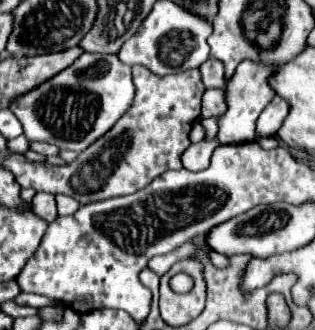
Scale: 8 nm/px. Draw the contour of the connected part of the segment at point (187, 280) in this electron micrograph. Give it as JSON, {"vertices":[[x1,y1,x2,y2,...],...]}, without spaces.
{"vertices":[[179,273,170,280,170,286,175,292,186,293,191,290,193,280,187,274]]}

